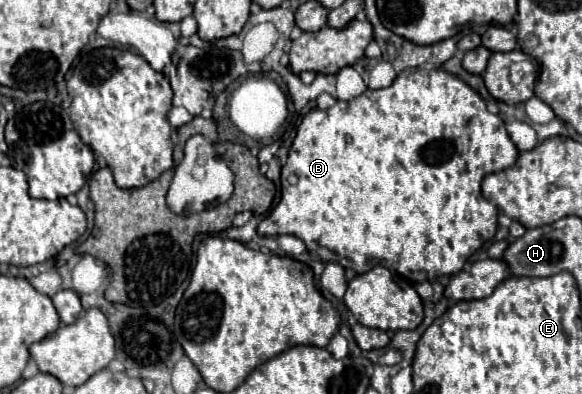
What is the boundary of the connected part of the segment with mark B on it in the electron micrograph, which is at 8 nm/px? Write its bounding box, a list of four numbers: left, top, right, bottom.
[257,68,519,284]

